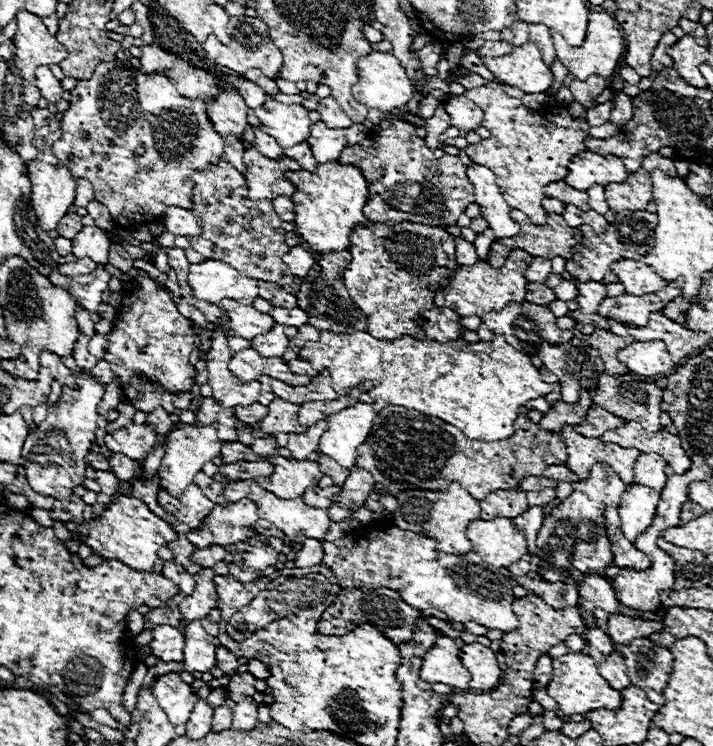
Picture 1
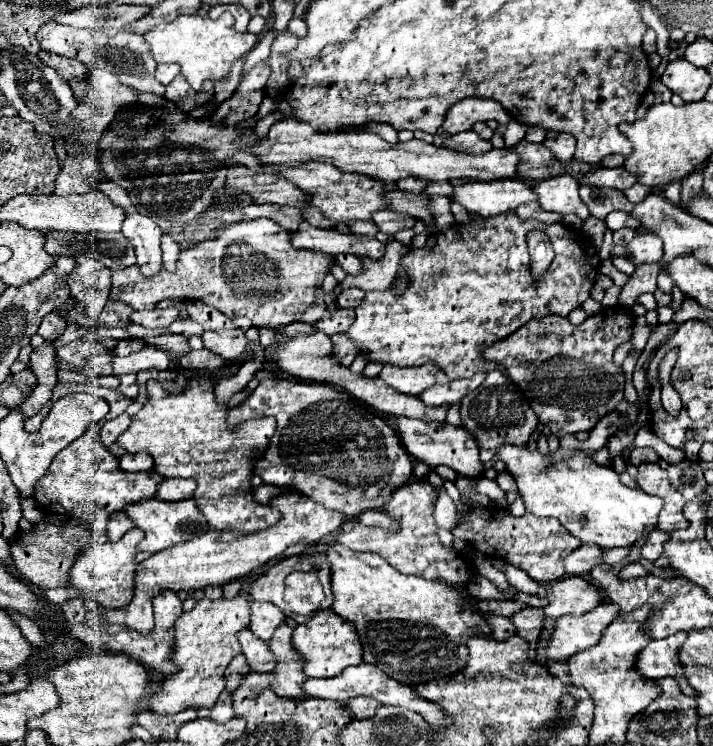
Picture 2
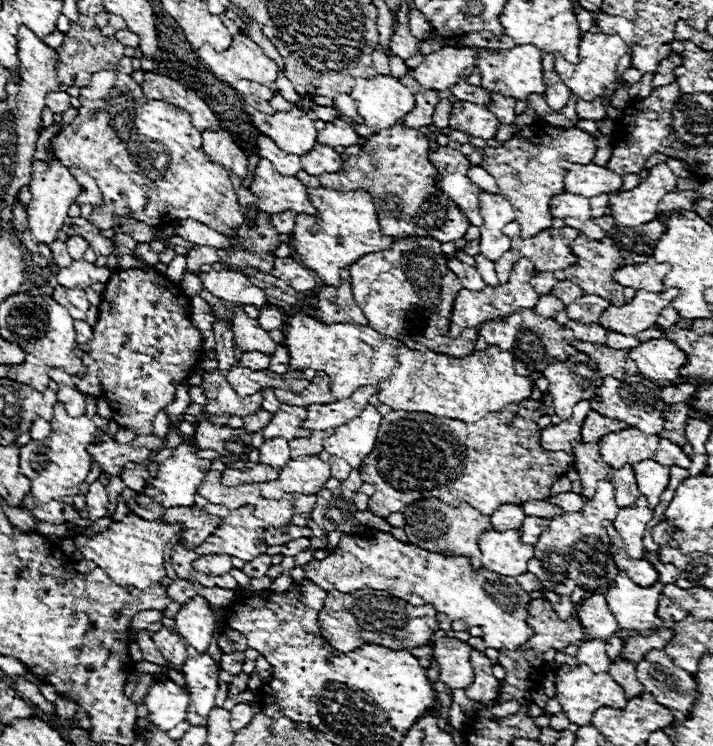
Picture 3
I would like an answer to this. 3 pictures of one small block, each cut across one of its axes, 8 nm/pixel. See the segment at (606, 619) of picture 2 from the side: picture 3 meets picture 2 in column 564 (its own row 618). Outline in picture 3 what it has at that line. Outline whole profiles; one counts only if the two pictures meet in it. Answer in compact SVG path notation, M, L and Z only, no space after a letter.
M644 536L644 558L647 561L652 562L652 566L660 572L660 580L650 586L650 588L640 588L636 586L634 582L626 575L625 572L619 572L618 576L614 579L612 586L606 590L606 602L608 602L608 608L610 612L614 614L614 618L618 620L618 626L622 630L638 630L638 632L648 632L648 630L656 630L656 628L662 628L664 622L656 616L656 608L658 608L658 598L662 594L662 588L666 584L674 584L676 578L678 578L678 570L672 568L672 566L664 566L660 564L659 560L659 546L652 542L652 536Z

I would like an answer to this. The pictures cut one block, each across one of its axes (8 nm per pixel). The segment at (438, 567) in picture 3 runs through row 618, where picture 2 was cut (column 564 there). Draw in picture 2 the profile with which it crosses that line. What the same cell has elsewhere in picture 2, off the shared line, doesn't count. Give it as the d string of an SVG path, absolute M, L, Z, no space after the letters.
M502 446L498 450L498 456L506 462L508 472L514 476L520 496L526 504L526 510L532 512L534 516L540 518L556 518L566 530L582 540L584 544L596 544L600 548L630 548L636 544L646 532L652 532L658 522L658 512L664 506L664 500L650 496L642 492L640 488L632 490L626 488L620 480L618 474L606 466L598 466L592 462L590 456L580 454L578 450L556 450L550 458L542 458L540 452L530 452L528 446Z

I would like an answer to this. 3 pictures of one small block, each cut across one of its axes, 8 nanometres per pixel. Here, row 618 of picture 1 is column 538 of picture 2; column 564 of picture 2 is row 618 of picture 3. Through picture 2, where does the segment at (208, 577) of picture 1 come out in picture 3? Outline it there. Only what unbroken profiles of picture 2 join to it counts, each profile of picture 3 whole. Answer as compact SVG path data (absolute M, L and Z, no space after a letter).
M194 596L188 604L184 604L184 608L180 608L174 620L174 630L186 640L186 644L194 646L200 654L208 650L208 644L216 628L216 620L206 598Z

